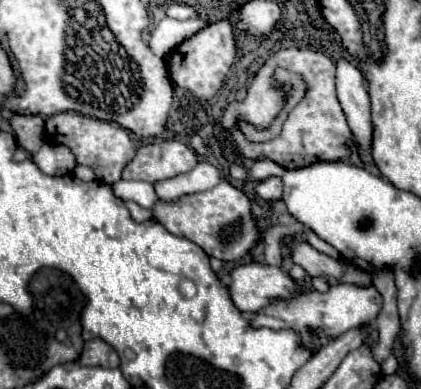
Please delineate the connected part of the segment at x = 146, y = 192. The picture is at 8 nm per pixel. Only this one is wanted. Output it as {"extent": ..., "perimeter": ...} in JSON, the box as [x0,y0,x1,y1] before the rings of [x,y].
{"extent":[111,181,157,209],"perimeter":[[[117,181],[111,185],[113,187],[113,193],[119,197],[119,199],[125,199],[125,201],[135,201],[137,205],[145,207],[145,209],[151,209],[157,201],[157,193],[153,189],[151,183],[145,183],[145,181]]]}

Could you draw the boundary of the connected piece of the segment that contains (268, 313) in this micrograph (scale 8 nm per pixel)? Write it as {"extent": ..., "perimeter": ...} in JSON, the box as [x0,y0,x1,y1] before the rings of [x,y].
{"extent":[253,285,381,347],"perimeter":[[[337,285],[331,287],[327,293],[319,291],[305,291],[295,299],[285,299],[271,303],[269,307],[261,309],[253,315],[253,327],[271,327],[271,329],[285,329],[291,327],[303,335],[303,343],[307,347],[321,347],[327,341],[343,335],[351,327],[359,327],[361,323],[375,321],[381,309],[381,295],[375,287],[357,287],[357,285]]]}

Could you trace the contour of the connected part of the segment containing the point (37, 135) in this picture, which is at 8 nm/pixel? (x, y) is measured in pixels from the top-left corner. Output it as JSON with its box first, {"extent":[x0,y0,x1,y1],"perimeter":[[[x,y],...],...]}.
{"extent":[11,115,45,153],"perimeter":[[[15,115],[11,119],[13,131],[17,133],[17,143],[29,151],[37,153],[45,141],[45,121],[39,115]]]}

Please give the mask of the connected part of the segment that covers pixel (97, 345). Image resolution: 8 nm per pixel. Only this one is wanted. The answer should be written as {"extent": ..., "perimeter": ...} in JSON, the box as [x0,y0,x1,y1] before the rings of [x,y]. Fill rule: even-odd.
{"extent":[79,339,119,367],"perimeter":[[[91,339],[83,347],[79,363],[81,365],[99,365],[99,367],[119,367],[119,355],[105,341]]]}

